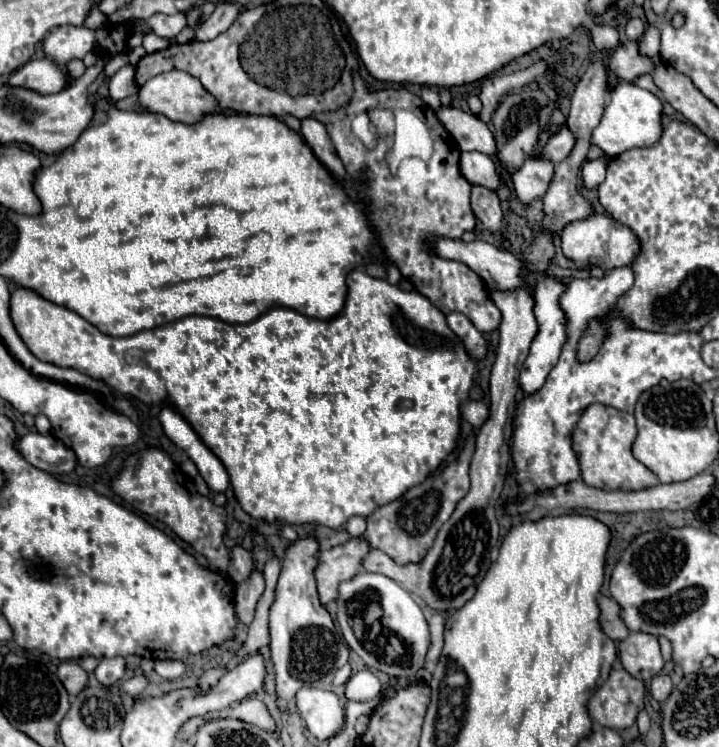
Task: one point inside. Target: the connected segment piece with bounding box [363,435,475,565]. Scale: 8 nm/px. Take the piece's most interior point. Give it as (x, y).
(405, 528)

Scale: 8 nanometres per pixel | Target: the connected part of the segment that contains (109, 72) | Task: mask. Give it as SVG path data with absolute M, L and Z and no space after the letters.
M119 53L119 55L115 55L107 65L105 65L105 79L111 79L121 67L125 67L125 65L129 65L129 59L127 59L127 53Z

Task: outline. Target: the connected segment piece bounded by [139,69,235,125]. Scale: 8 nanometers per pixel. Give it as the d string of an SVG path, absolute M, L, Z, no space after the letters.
M179 69L161 73L161 75L149 79L139 89L139 103L141 103L143 109L147 109L151 113L163 113L171 121L181 121L181 123L187 123L187 125L199 123L205 115L231 115L231 113L235 113L233 109L223 109L219 105L219 101L215 101L215 97L211 97L203 89L199 79L195 79L189 73L179 71Z

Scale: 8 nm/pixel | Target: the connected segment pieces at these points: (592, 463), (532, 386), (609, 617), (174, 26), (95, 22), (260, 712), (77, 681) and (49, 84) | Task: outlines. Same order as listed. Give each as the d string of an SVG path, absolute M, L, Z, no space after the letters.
M601 403L589 405L581 413L571 433L573 451L577 453L583 481L591 487L601 487L607 491L611 489L631 491L631 489L645 489L645 487L657 485L659 479L643 463L639 463L631 453L631 445L635 437L637 437L637 425L631 413L623 413L615 407L605 407Z
M543 277L535 285L535 317L537 317L539 329L531 343L531 351L523 363L523 369L521 369L521 387L527 393L535 393L537 389L543 387L549 371L553 369L555 361L561 355L561 347L565 343L565 317L559 307L559 295L565 291L565 287L567 287L567 281L557 281L551 277Z
M599 597L597 605L599 605L599 611L601 611L599 621L601 621L603 633L607 637L615 639L615 641L625 639L629 635L629 629L625 627L625 623L619 617L619 605L611 597Z
M157 13L155 17L147 19L145 21L147 27L151 27L151 31L159 37L165 37L165 39L171 39L175 37L185 25L185 15L183 13L177 13L177 15L163 15L163 13Z
M93 9L91 15L89 15L87 21L85 21L85 25L87 25L89 29L101 29L101 27L105 27L105 23L107 23L107 17L101 15L101 11L97 11L97 9Z
M245 699L245 701L241 701L235 709L229 711L229 717L241 719L241 721L247 721L247 723L253 723L253 725L259 725L259 727L263 727L267 731L271 731L275 727L273 717L269 715L267 707L259 699Z
M63 661L57 667L57 677L63 681L69 695L77 695L87 683L87 673L75 661Z
M35 59L25 63L7 81L7 85L11 87L25 87L43 95L63 91L67 83L69 83L67 73L49 59Z

